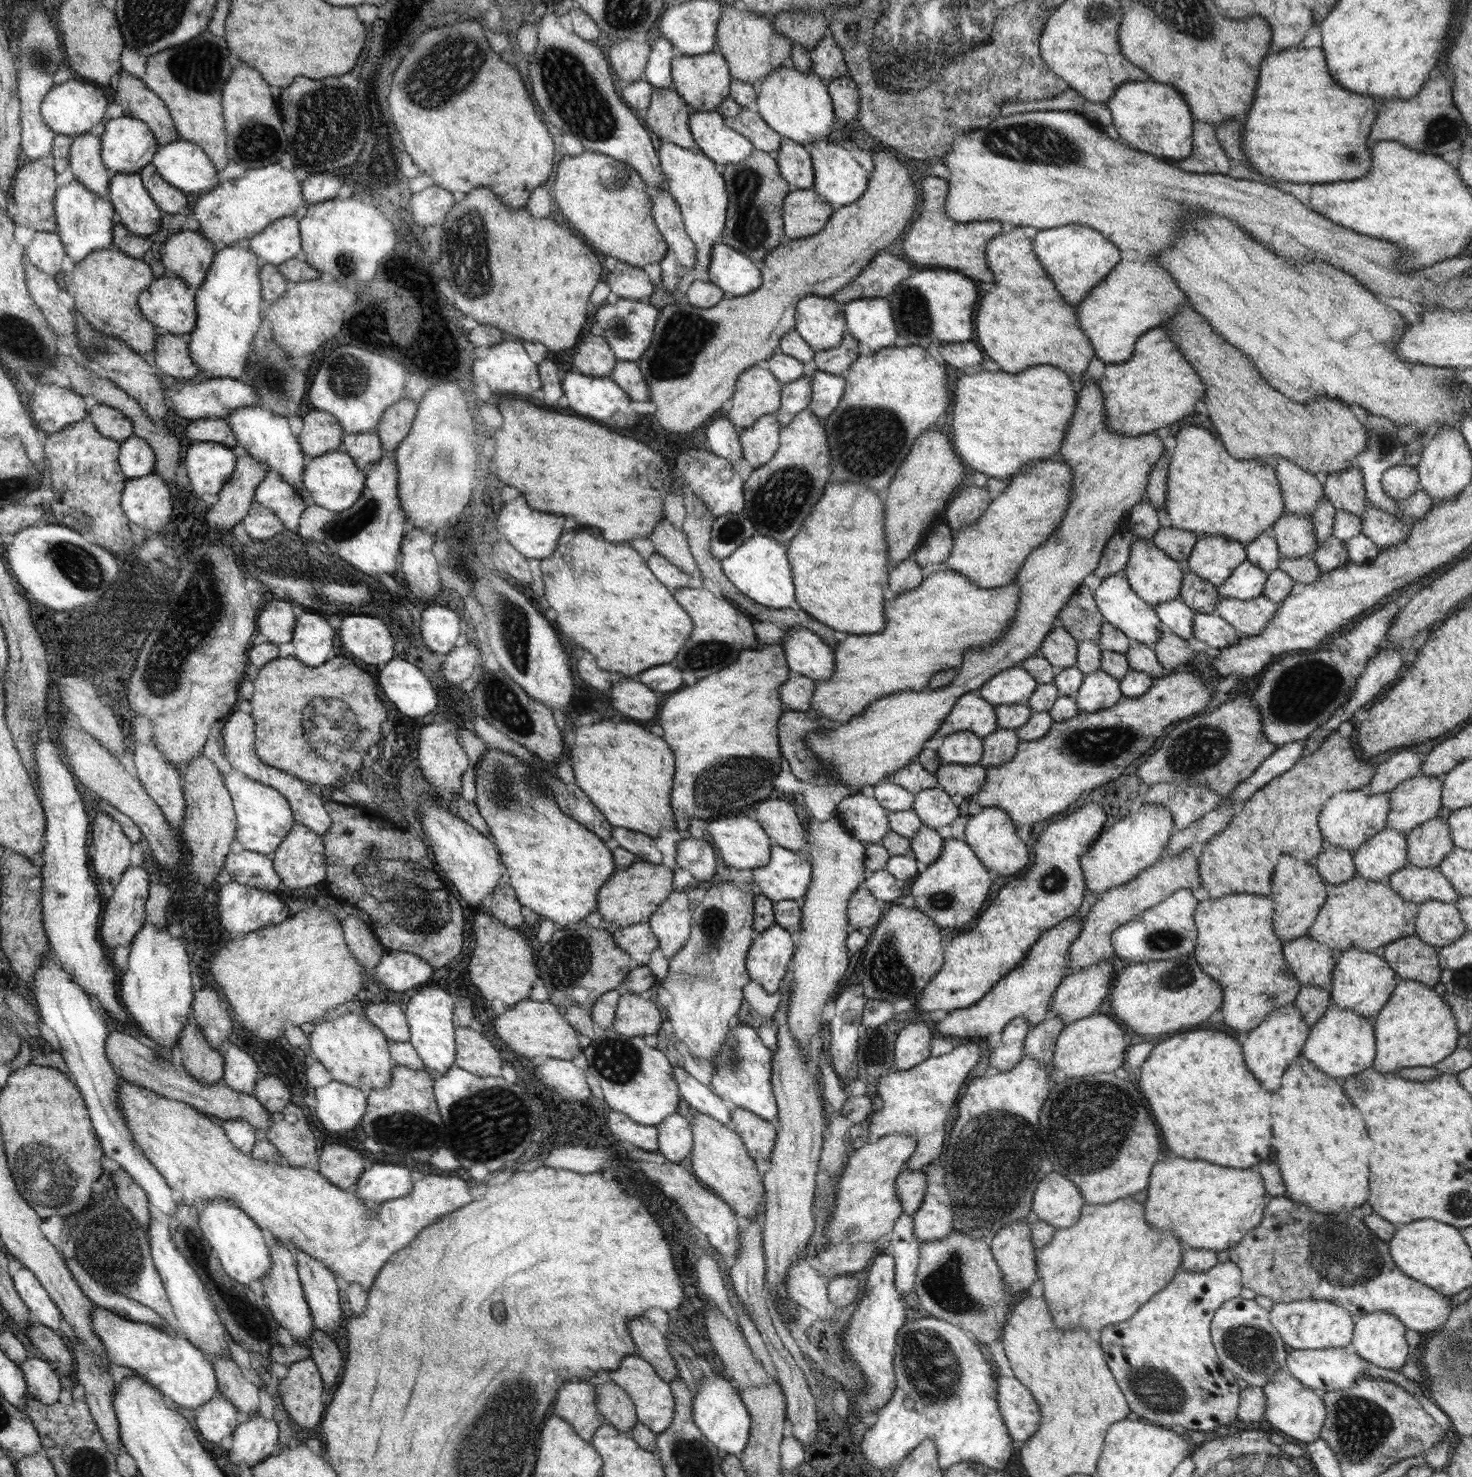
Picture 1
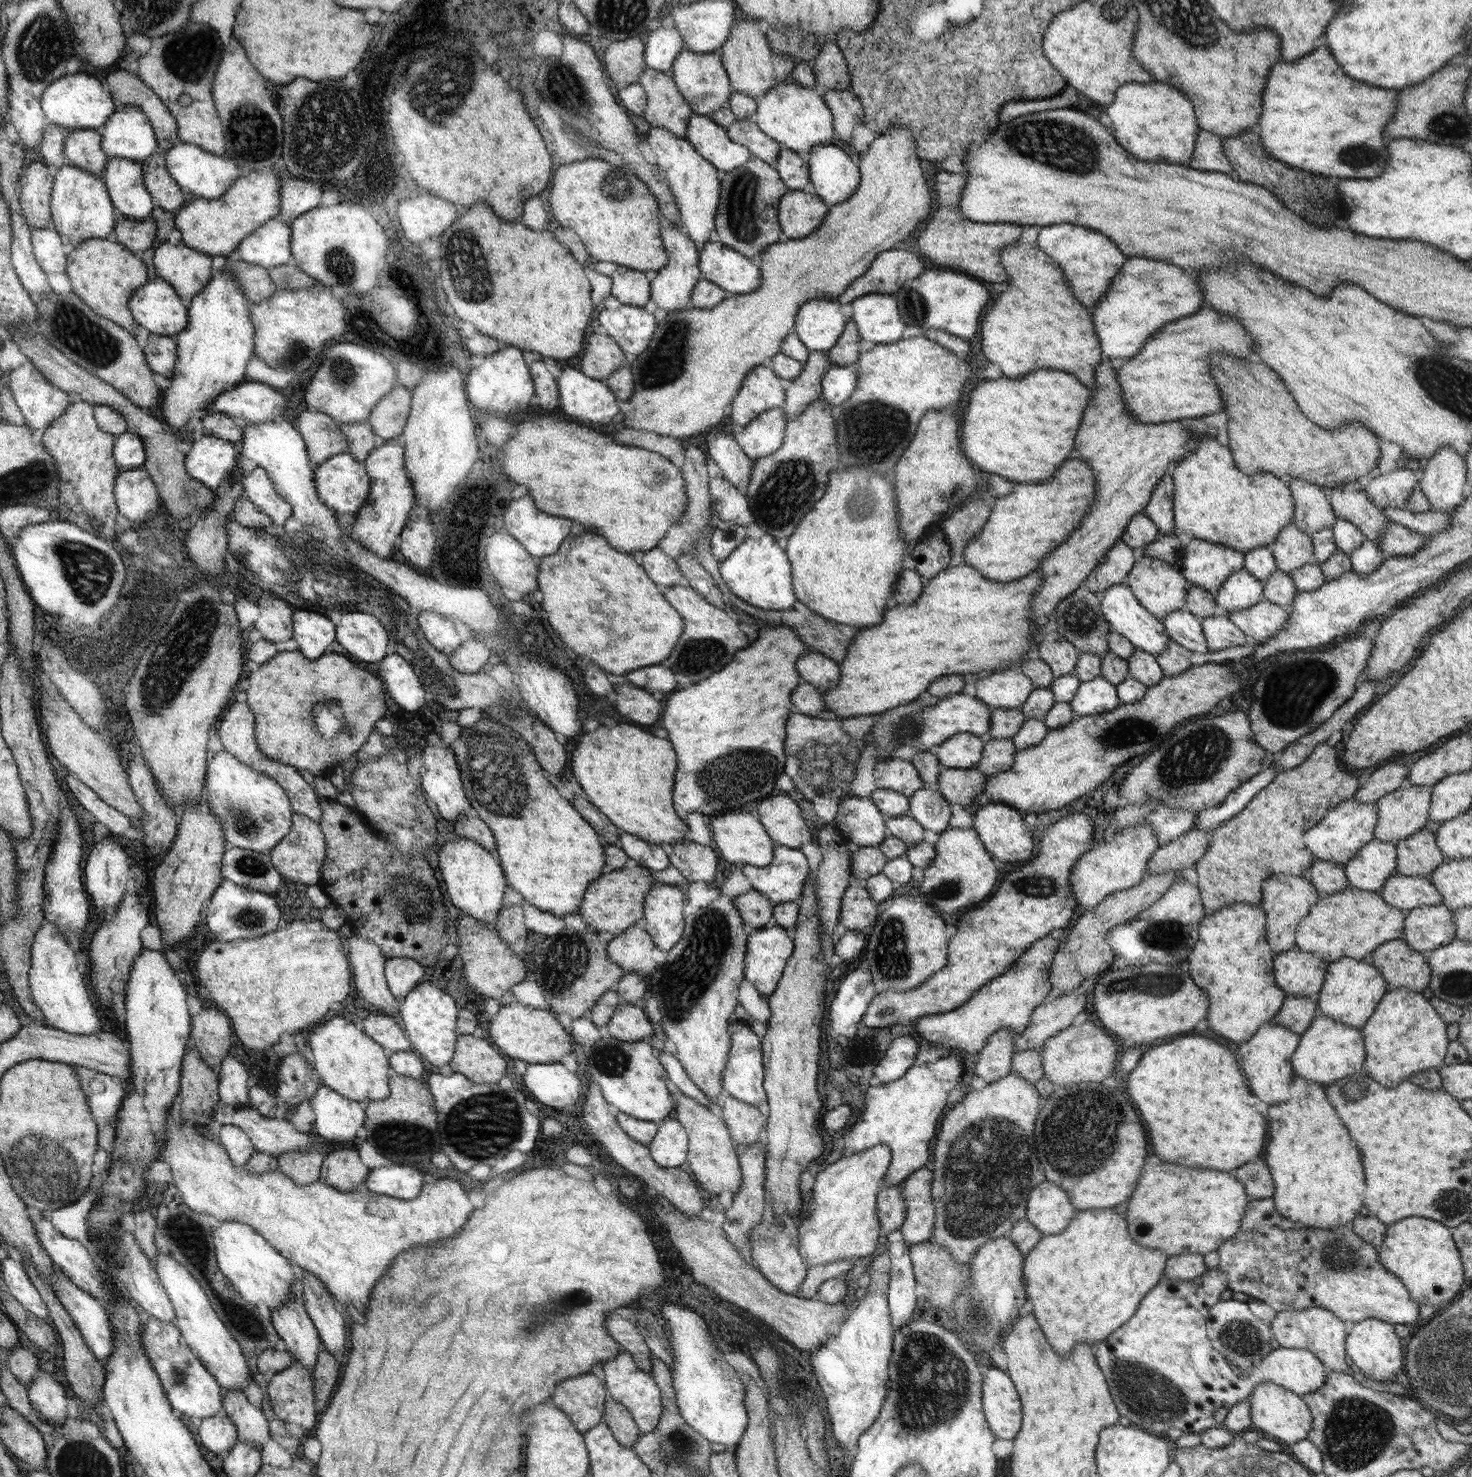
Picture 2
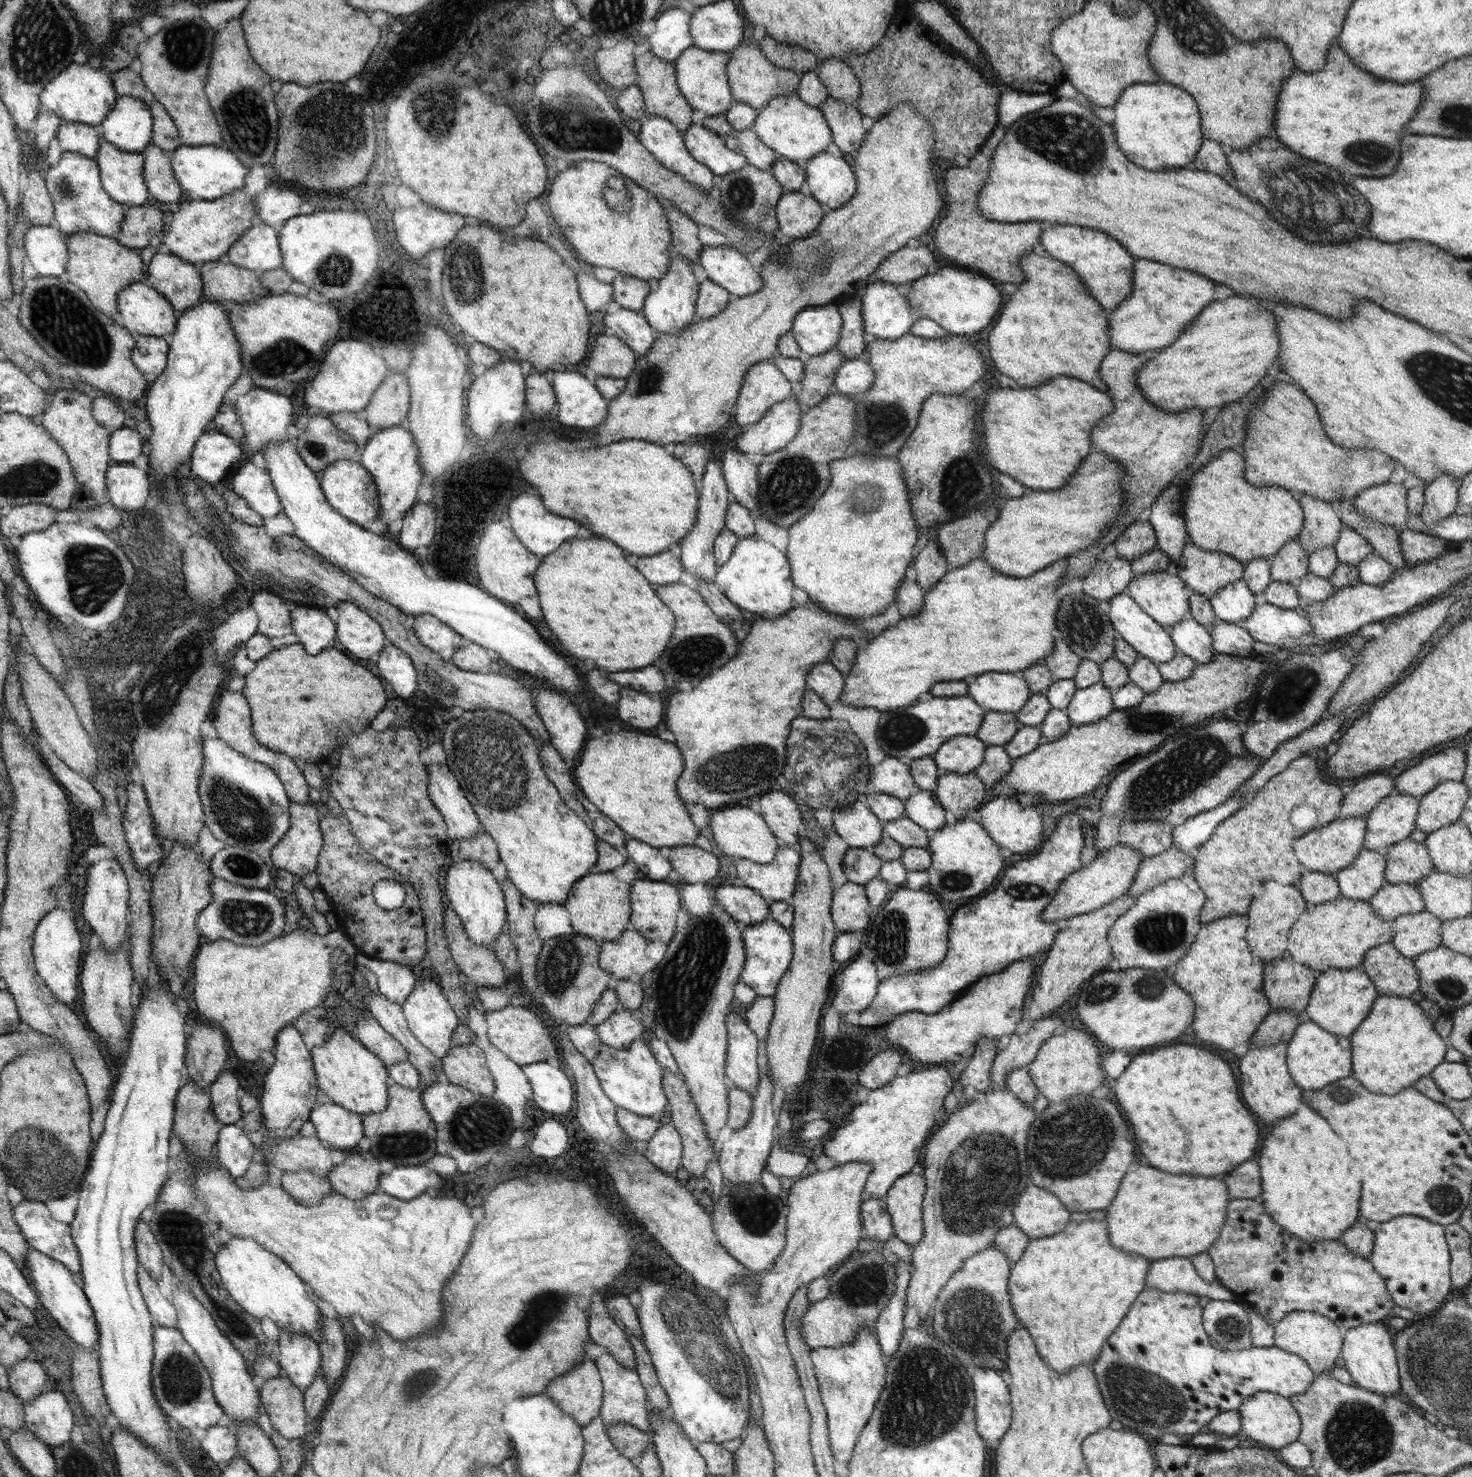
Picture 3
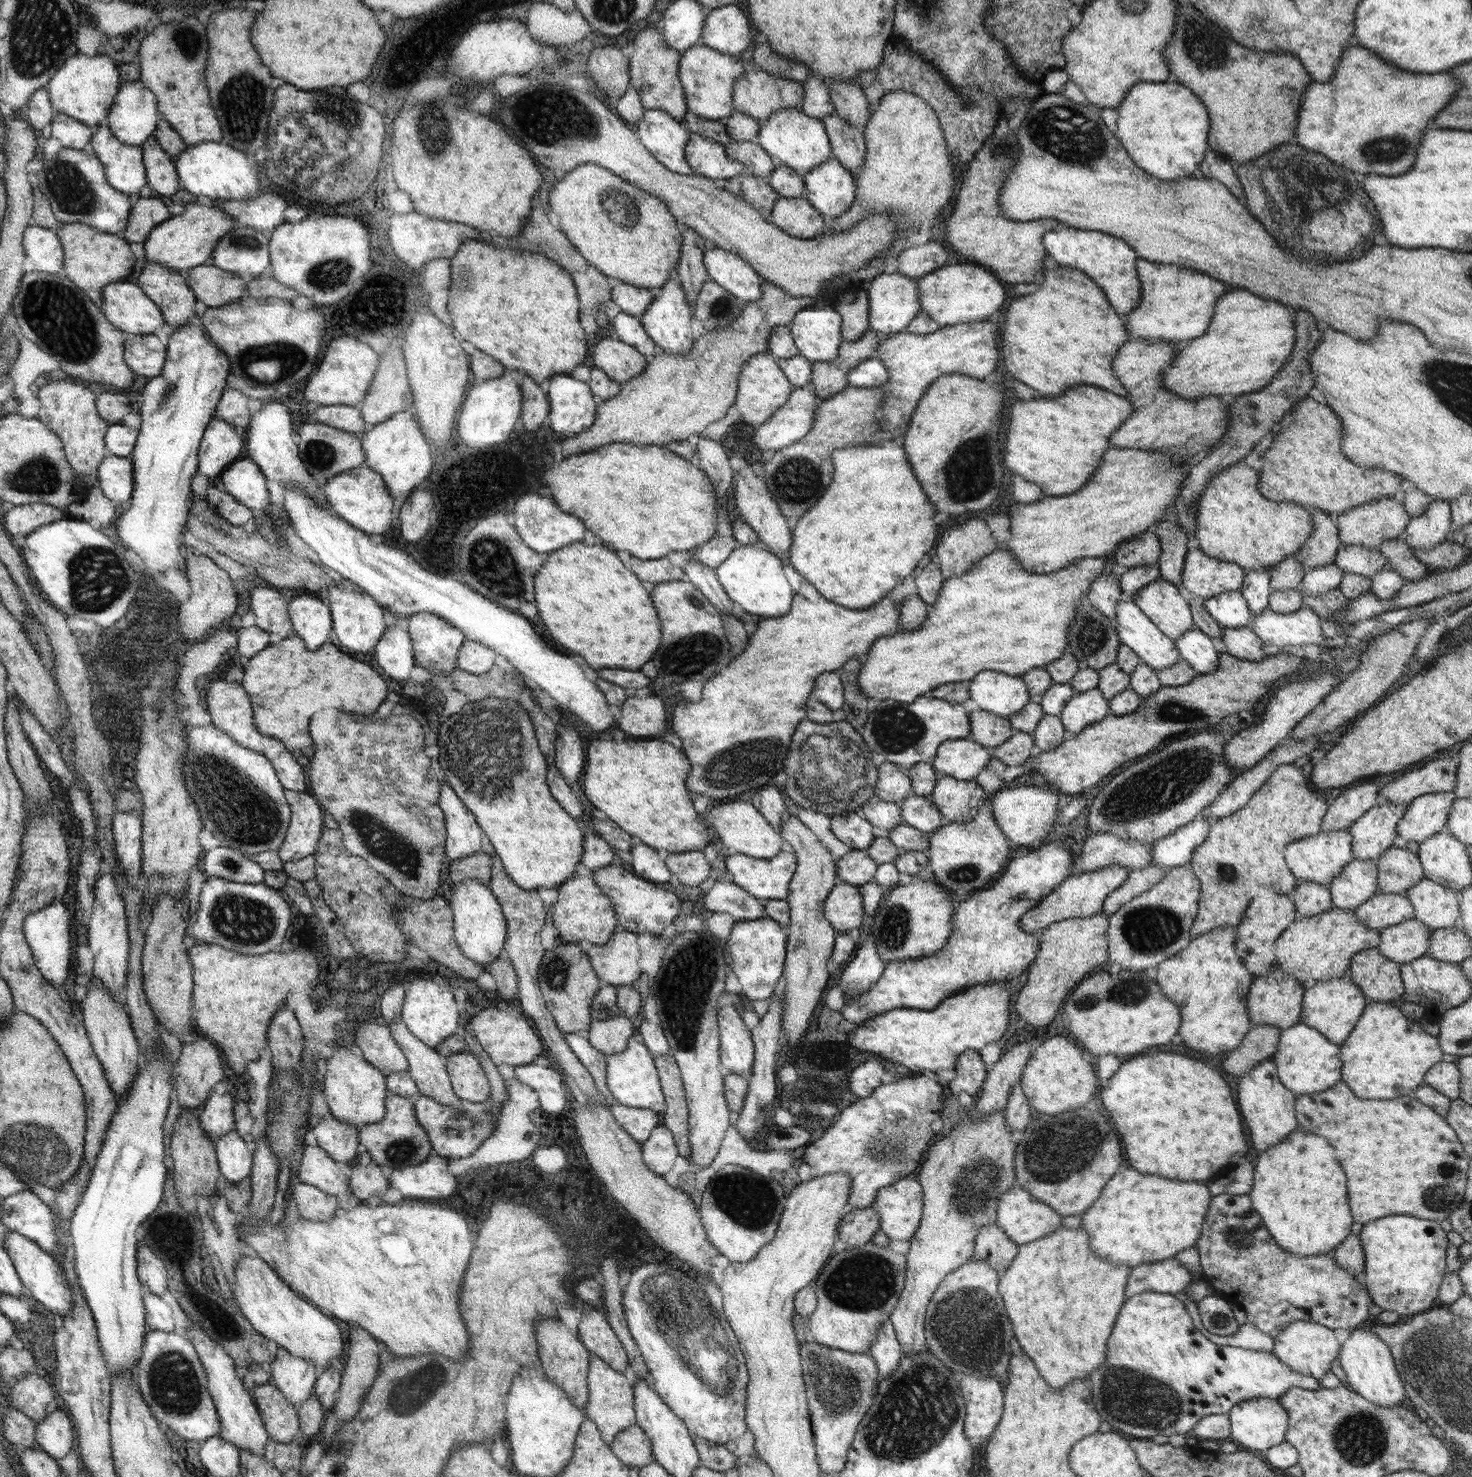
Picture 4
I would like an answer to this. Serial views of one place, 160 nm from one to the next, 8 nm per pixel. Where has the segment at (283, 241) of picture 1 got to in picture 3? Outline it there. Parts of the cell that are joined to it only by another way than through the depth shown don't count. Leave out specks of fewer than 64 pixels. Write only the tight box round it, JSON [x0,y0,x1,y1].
[224,223,283,273]

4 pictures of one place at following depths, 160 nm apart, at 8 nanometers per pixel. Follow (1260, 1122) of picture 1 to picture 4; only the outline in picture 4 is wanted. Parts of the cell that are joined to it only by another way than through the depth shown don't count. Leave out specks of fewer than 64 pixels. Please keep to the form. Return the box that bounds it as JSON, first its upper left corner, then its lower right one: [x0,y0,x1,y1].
[1100,1052,1248,1182]

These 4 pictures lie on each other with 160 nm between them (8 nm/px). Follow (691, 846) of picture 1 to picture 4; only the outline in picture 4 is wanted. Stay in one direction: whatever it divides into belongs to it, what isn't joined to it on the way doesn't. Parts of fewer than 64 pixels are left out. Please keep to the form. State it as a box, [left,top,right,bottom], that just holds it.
[664,851,711,887]

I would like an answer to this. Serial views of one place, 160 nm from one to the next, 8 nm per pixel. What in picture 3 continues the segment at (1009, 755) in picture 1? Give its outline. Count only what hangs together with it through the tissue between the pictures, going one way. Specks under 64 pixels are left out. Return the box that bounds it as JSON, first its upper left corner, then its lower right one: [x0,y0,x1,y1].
[973,746,1012,789]

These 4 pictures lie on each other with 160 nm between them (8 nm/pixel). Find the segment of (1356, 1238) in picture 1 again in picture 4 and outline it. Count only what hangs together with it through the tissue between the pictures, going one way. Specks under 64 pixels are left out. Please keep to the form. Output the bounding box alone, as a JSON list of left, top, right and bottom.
[1195,1193,1373,1339]

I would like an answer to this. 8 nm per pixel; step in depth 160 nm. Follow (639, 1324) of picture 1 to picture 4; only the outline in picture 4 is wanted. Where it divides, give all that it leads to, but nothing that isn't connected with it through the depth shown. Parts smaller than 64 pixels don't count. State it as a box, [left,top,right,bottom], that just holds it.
[578,1310,630,1372]

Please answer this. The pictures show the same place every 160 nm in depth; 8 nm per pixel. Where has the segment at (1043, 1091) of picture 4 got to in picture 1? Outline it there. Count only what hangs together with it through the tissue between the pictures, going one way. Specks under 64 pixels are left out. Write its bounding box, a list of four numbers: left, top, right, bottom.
[1052,1014,1128,1078]

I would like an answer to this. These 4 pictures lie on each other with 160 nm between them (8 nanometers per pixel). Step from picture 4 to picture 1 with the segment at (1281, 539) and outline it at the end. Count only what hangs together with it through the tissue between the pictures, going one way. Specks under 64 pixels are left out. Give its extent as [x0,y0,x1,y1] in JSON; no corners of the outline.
[1164,424,1286,545]

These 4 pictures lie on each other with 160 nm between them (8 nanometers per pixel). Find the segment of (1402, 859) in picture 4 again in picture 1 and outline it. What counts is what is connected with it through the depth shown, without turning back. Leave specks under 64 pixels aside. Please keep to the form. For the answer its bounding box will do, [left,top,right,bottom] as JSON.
[1406,816,1455,868]

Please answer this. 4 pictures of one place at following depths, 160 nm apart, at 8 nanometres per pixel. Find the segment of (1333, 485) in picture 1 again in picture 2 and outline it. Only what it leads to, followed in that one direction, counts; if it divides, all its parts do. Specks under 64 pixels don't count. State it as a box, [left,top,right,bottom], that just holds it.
[1328,481,1389,545]

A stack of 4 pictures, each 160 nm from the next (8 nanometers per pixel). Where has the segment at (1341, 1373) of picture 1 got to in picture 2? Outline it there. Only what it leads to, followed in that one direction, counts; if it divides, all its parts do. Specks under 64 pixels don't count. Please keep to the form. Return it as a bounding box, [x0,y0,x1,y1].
[1092,1267,1325,1436]

